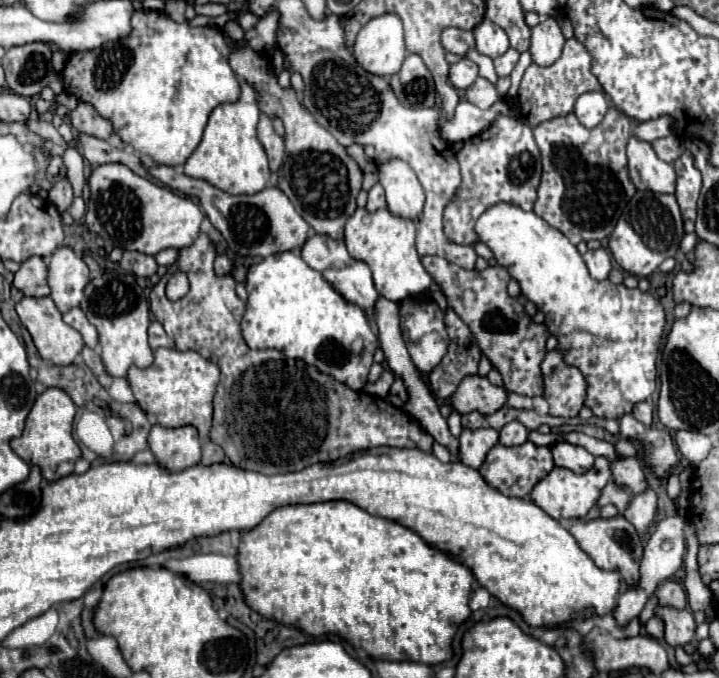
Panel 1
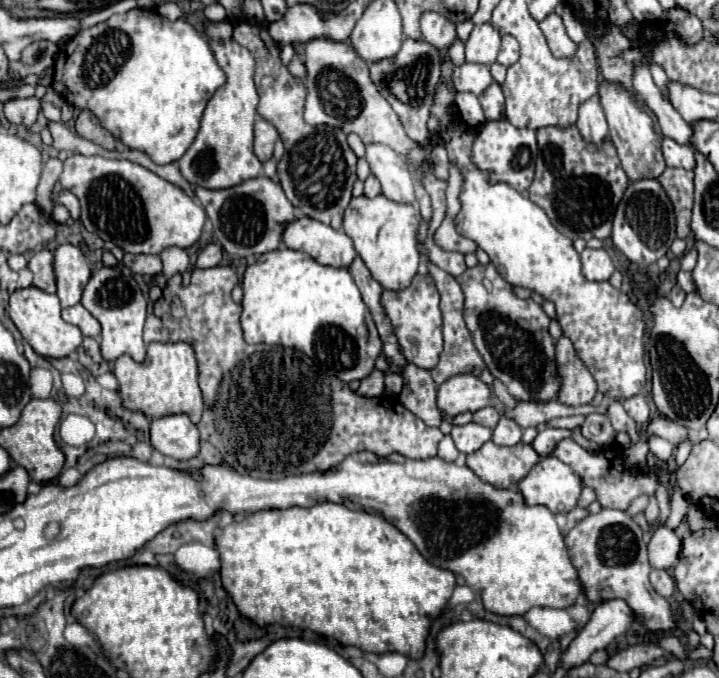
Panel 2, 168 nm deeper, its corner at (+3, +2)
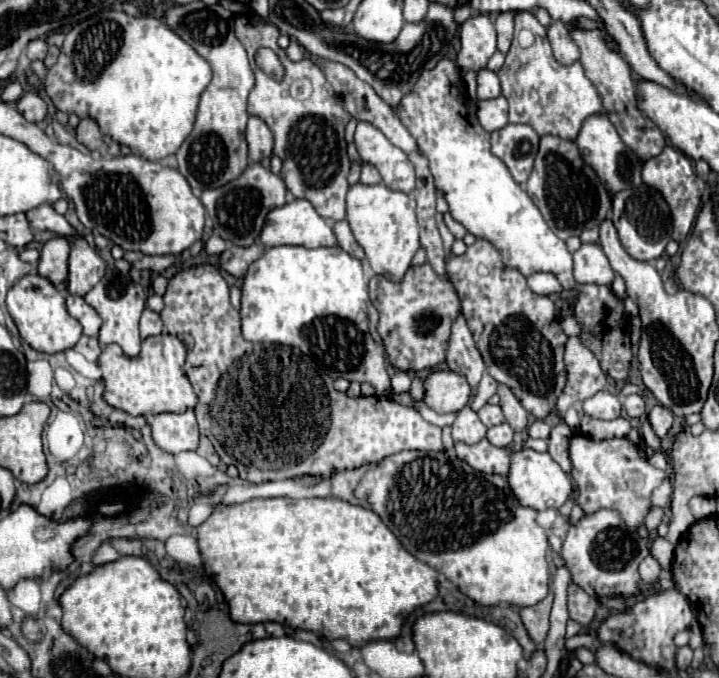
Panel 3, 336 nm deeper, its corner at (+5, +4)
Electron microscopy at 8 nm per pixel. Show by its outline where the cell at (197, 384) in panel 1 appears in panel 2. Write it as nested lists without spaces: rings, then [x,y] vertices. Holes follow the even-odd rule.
[[[152,342],[144,362],[134,362],[130,356],[120,356],[114,362],[114,376],[120,382],[120,396],[124,408],[146,414],[148,418],[162,418],[168,414],[188,414],[194,424],[200,422],[204,400],[198,384],[198,364],[192,346],[186,342]]]

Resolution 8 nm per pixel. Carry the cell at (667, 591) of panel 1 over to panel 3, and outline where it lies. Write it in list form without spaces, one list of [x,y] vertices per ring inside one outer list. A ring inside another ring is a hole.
[[[646,556],[642,562],[640,562],[640,568],[638,568],[638,574],[640,578],[646,582],[646,584],[654,584],[658,574],[660,574],[660,566],[658,566],[658,560],[654,556]]]

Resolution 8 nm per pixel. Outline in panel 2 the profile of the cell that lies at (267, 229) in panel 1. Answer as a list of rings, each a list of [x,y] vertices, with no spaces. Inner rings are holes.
[[[266,176],[246,180],[226,190],[208,190],[198,186],[196,196],[202,202],[208,218],[212,220],[214,234],[222,244],[222,248],[228,254],[240,258],[250,258],[256,254],[266,254],[270,250],[276,250],[282,242],[284,228],[292,220],[296,220],[294,206],[284,196],[282,186]]]

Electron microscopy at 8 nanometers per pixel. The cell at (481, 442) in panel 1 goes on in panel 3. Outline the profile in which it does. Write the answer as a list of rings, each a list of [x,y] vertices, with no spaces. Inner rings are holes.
[[[466,406],[456,414],[456,420],[452,424],[452,438],[456,442],[464,442],[464,444],[476,444],[486,436],[486,426],[480,422],[478,414]]]

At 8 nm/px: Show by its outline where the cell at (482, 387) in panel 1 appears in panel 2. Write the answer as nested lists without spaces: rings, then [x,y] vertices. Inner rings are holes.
[[[452,376],[438,386],[438,408],[446,416],[476,412],[490,404],[492,390],[478,376]]]

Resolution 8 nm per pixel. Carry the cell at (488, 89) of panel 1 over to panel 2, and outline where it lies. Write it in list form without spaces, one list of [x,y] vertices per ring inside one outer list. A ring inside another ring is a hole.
[[[492,82],[480,96],[480,106],[486,114],[486,120],[498,120],[504,116],[504,94],[502,94],[502,88]]]

